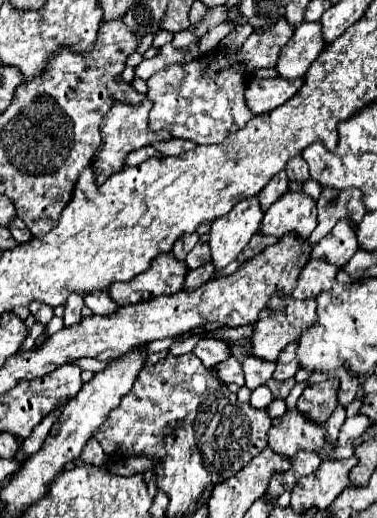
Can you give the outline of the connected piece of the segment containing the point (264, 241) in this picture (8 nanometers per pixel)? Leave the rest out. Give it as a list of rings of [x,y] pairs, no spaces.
[[[257,232],[257,234],[251,238],[251,242],[247,244],[247,248],[239,254],[239,258],[237,258],[237,260],[243,264],[243,262],[247,262],[249,258],[257,256],[259,252],[263,252],[267,246],[273,246],[275,242],[277,242],[275,238],[271,238],[271,236],[261,236],[261,234]]]

